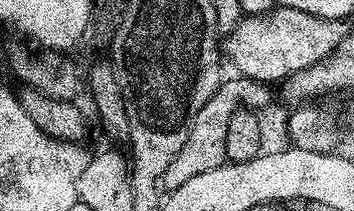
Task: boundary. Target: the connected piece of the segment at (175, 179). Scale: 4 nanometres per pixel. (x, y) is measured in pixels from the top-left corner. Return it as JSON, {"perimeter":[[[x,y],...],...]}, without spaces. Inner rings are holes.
{"perimeter":[[[224,78],[213,93],[213,97],[209,97],[209,101],[205,101],[205,105],[201,105],[201,113],[197,113],[197,117],[193,117],[193,125],[189,129],[189,137],[185,137],[185,145],[181,145],[181,153],[177,153],[177,157],[173,157],[169,169],[165,169],[163,174],[161,187],[164,192],[176,191],[192,177],[198,177],[200,173],[209,173],[209,169],[223,166],[227,158],[225,133],[229,133],[229,121],[235,111],[240,108],[260,109],[259,107],[270,105],[272,88],[268,84],[259,83],[256,79],[234,78]]]}

